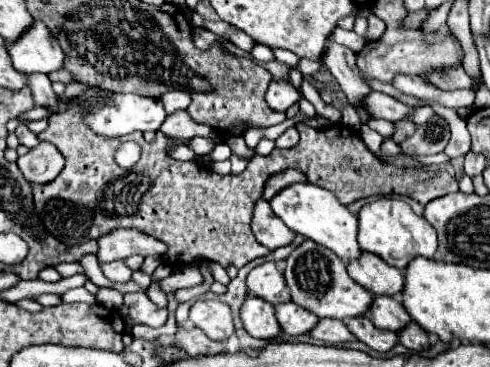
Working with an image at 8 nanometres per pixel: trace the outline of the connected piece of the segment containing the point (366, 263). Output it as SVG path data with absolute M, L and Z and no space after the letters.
M363 253L363 259L359 259L359 263L349 263L347 271L373 295L401 295L405 285L403 273L397 267L389 267L383 263L383 259L371 253Z

